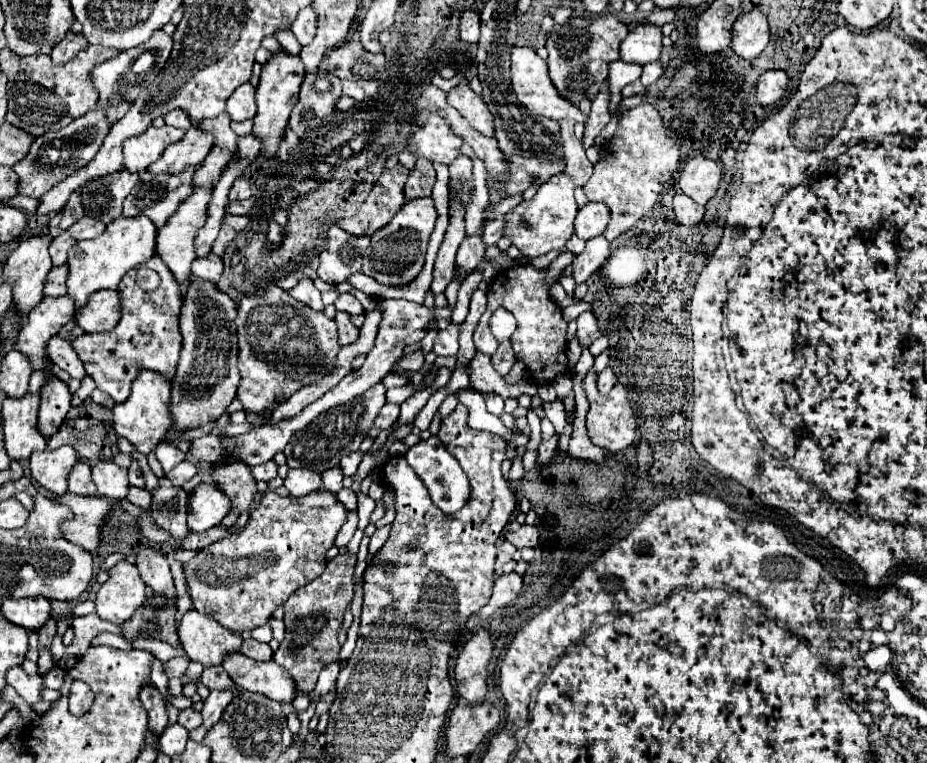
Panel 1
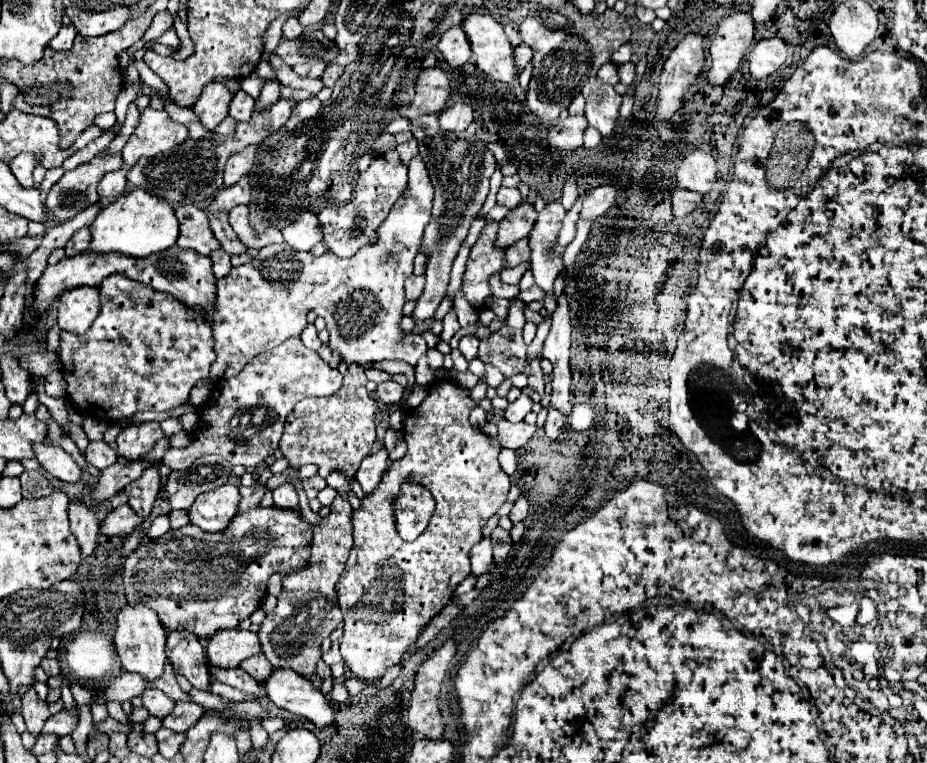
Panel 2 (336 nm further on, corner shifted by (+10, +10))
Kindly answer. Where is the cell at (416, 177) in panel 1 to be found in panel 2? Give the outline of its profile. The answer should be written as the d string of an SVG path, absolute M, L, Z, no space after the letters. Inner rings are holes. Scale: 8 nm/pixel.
M410 138L408 142L398 144L398 146L396 146L396 152L400 154L400 160L402 160L404 164L408 164L408 162L418 154L418 144L416 144L414 138Z

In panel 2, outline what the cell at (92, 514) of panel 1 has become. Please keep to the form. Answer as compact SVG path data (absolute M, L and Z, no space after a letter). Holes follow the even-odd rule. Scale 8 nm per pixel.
M124 504L124 506L120 506L116 510L110 510L106 514L106 520L104 520L100 532L104 536L108 536L108 538L112 538L112 536L128 536L140 524L142 524L142 518L128 504Z

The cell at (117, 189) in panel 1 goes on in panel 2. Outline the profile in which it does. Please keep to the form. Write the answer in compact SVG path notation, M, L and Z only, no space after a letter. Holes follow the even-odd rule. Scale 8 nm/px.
M126 168L110 172L98 184L100 198L116 198L116 196L124 194L124 190L126 190Z

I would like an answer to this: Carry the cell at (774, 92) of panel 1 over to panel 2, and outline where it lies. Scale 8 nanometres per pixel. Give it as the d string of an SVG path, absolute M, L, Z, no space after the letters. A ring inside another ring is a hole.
M766 38L750 50L750 74L754 78L768 78L786 60L786 42L782 38Z

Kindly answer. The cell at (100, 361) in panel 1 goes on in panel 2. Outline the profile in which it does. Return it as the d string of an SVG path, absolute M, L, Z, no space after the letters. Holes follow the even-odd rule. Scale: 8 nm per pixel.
M120 274L104 278L98 286L98 292L102 306L88 332L82 336L72 332L60 334L60 364L62 376L68 384L66 396L70 404L84 416L96 416L106 422L122 422L130 420L136 412L142 410L164 412L188 402L192 386L208 376L210 366L216 360L214 336L206 316L178 300L150 302L156 290Z

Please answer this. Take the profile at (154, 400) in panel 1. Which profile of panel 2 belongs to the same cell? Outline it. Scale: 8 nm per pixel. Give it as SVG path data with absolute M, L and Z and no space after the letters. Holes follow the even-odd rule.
M144 422L138 426L126 426L118 436L118 456L126 460L144 460L154 444L164 438L158 422Z

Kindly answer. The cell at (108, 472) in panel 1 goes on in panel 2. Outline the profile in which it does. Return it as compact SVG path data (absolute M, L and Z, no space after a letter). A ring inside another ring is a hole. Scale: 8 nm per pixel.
M98 440L98 442L90 442L88 444L88 448L86 448L86 460L92 466L96 466L98 470L104 470L104 468L116 464L118 454L104 440Z

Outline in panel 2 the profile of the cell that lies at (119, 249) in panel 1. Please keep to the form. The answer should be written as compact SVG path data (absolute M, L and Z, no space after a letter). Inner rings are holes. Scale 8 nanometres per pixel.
M134 188L128 194L118 196L114 202L104 206L96 220L90 226L92 244L90 250L94 252L122 252L126 256L142 258L156 252L164 252L178 240L178 218L174 208L158 198L148 194L144 188Z

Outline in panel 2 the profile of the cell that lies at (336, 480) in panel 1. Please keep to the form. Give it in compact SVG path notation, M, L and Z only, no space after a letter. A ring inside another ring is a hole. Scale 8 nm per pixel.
M312 476L312 478L304 480L304 482L302 482L302 486L304 486L306 496L312 500L312 498L316 498L316 494L318 494L322 488L326 488L326 480L324 480L324 478L320 478L320 476Z

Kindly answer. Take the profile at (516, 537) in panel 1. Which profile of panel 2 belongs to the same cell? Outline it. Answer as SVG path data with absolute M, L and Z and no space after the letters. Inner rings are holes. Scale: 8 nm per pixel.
M520 496L516 502L514 502L514 508L510 512L510 520L516 524L520 520L524 520L528 516L528 500L524 496Z

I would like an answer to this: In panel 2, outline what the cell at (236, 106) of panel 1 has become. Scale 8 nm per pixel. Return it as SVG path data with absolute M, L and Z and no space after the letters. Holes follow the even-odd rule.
M238 90L232 104L230 104L230 116L236 120L236 122L242 122L242 120L248 120L254 112L254 98L248 96L246 92Z

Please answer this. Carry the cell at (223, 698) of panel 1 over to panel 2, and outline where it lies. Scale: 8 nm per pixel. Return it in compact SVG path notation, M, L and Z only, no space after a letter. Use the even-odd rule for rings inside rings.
M176 702L172 714L168 714L162 724L164 728L170 728L174 732L186 732L188 728L192 728L198 718L204 714L204 708L196 702Z

